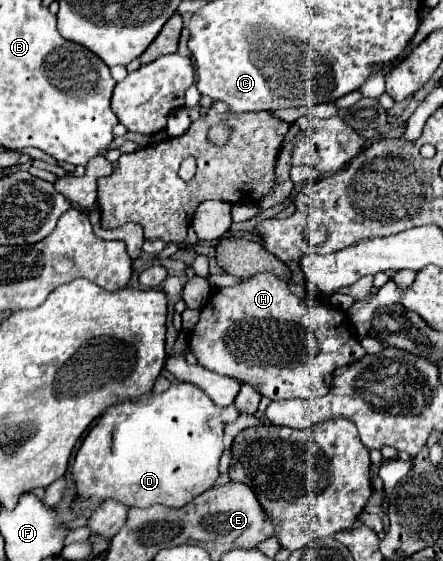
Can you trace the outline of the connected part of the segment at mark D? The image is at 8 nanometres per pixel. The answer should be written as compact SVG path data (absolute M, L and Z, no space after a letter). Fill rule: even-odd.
M187 382L173 384L163 394L125 400L105 410L105 414L89 430L75 454L71 472L75 498L97 502L115 500L125 504L127 508L147 508L153 504L181 508L215 484L215 480L219 478L219 458L223 450L223 422L213 400L197 386L191 386Z

